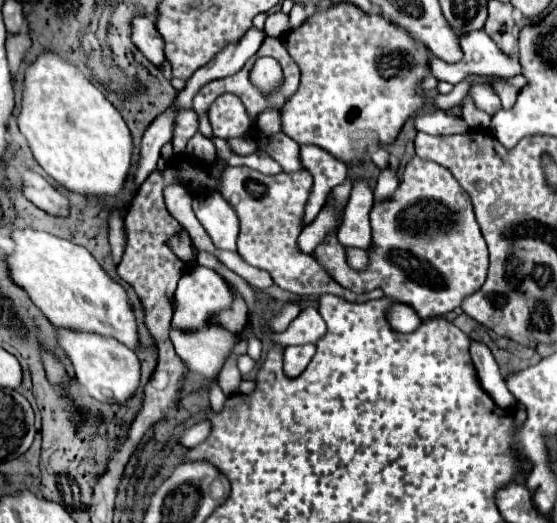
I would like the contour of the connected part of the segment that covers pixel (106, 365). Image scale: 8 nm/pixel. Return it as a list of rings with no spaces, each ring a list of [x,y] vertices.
[[[56,328],[56,340],[70,358],[76,380],[92,398],[102,402],[126,402],[136,392],[140,382],[140,362],[136,354],[118,340],[68,328]]]

